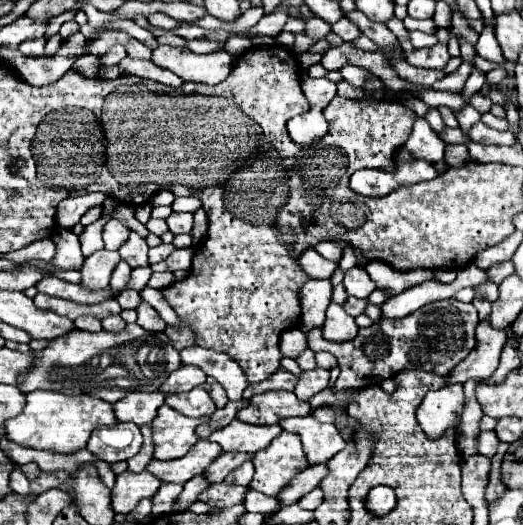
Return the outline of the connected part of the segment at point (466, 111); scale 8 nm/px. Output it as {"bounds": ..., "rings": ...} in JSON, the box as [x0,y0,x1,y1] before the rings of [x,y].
{"bounds":[454,105,480,135],"rings":[[[466,105],[464,109],[456,111],[454,115],[456,115],[456,119],[458,119],[460,129],[462,129],[462,133],[464,133],[464,135],[468,135],[468,129],[470,129],[474,123],[478,123],[478,121],[480,121],[480,113],[478,113],[472,105]]]}

